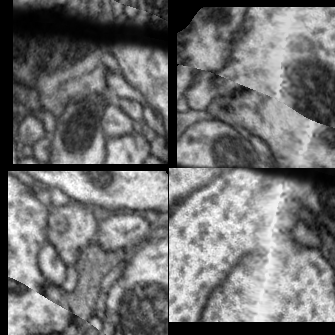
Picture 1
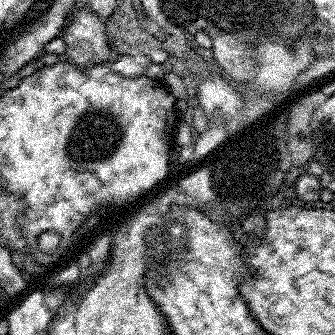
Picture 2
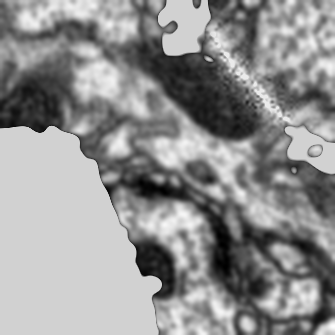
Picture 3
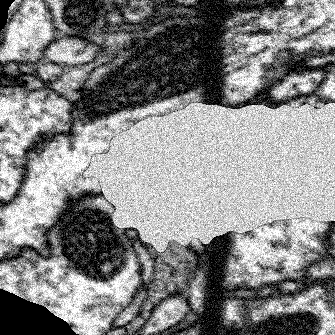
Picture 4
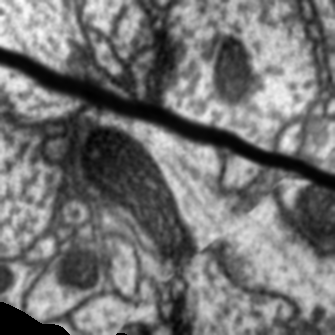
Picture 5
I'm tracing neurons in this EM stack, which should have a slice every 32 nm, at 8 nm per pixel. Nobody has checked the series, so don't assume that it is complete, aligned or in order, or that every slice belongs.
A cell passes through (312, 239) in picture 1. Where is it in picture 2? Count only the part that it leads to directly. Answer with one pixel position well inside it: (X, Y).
(254, 225)

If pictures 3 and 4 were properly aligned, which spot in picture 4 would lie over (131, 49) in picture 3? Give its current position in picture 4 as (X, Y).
(78, 114)

